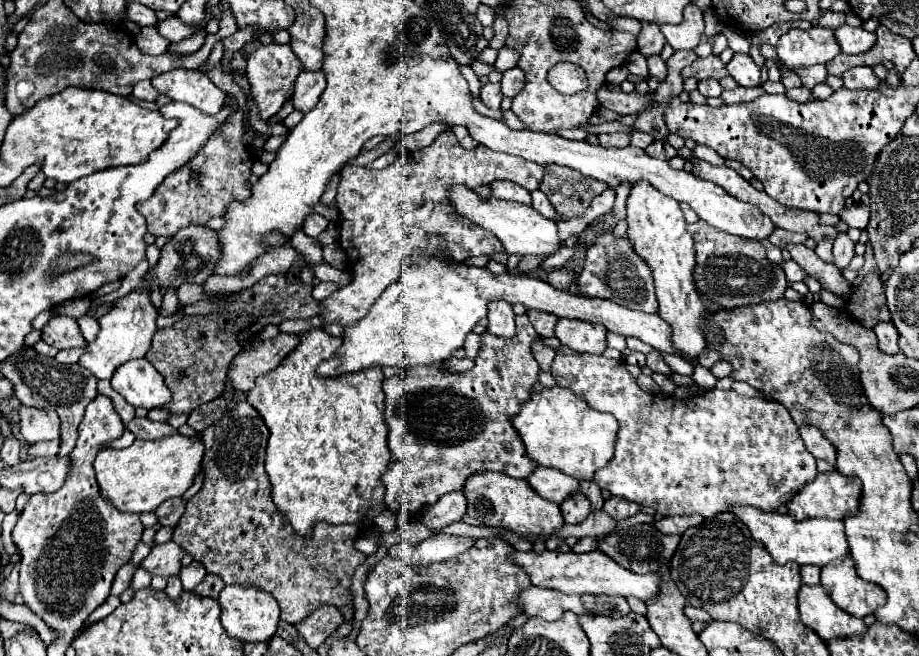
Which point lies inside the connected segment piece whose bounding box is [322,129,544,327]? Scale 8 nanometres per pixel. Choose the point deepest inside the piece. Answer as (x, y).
(385, 214)

